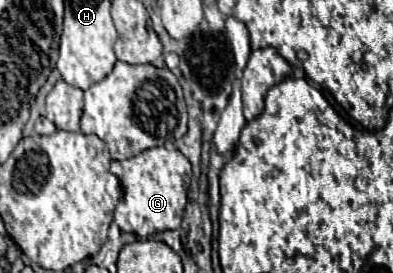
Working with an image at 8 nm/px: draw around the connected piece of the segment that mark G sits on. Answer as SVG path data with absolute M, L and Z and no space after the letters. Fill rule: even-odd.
M152 147L136 157L112 161L110 171L120 179L120 185L124 189L124 199L116 205L113 215L113 221L120 227L120 231L147 238L148 235L180 227L192 169L190 161L178 149Z

